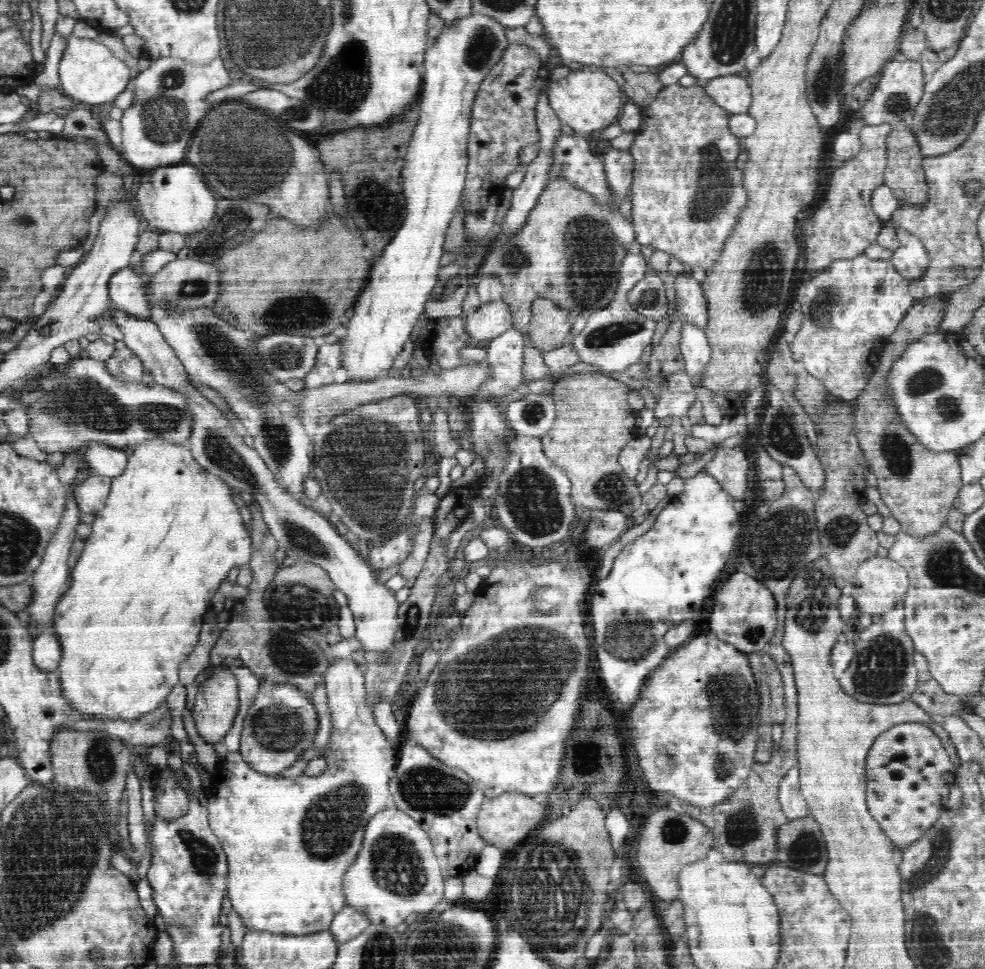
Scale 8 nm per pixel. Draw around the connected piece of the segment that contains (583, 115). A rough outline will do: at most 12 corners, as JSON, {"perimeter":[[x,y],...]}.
{"perimeter":[[587,68],[550,84],[550,108],[582,135],[615,123],[625,91]]}

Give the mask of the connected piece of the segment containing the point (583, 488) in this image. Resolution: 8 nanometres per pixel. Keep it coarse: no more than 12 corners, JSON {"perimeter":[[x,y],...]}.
{"perimeter":[[556,381],[544,454],[574,504],[618,510],[638,485],[618,462],[634,438],[629,386]]}

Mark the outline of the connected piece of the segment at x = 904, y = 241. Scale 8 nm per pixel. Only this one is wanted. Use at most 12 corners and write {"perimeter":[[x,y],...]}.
{"perimeter":[[896,228],[900,246],[891,257],[909,282],[927,272],[931,258],[921,240]]}

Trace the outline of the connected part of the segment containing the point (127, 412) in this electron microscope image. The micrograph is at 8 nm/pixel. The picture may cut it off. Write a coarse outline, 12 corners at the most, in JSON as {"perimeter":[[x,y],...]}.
{"perimeter":[[72,358],[28,406],[47,452],[188,445],[187,394]]}

